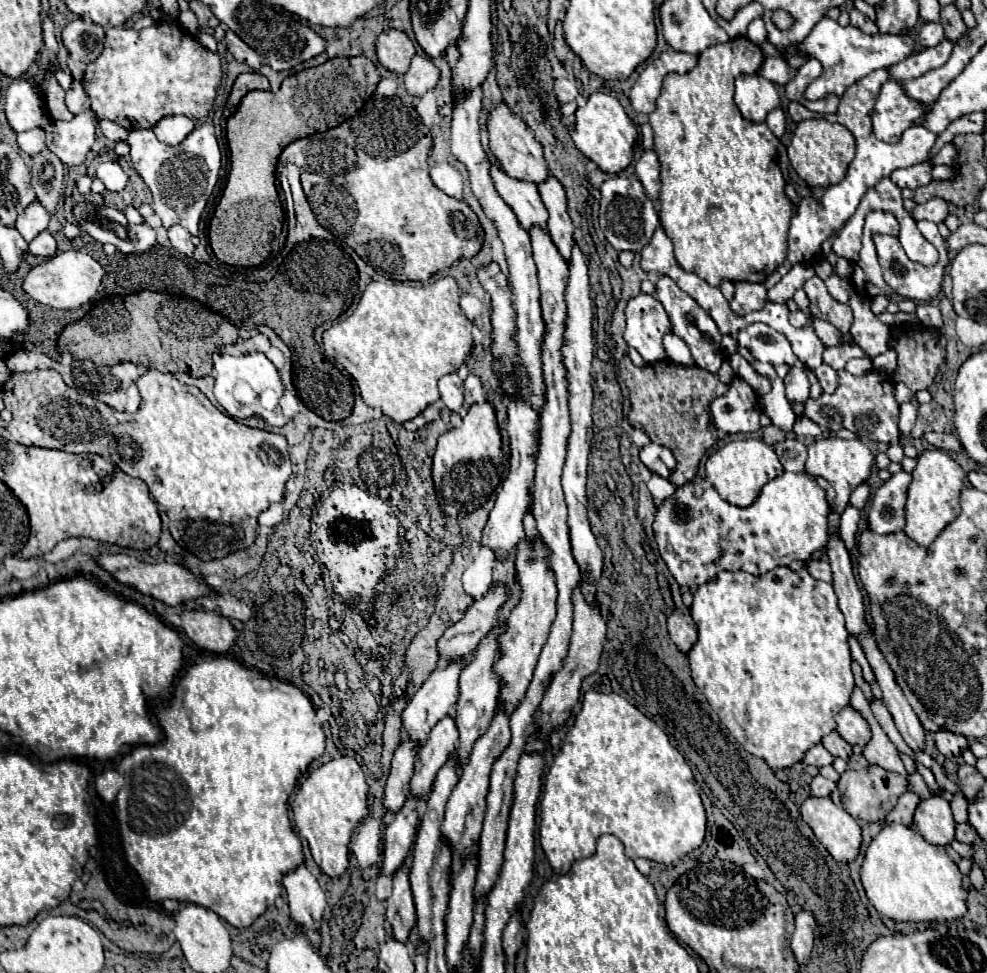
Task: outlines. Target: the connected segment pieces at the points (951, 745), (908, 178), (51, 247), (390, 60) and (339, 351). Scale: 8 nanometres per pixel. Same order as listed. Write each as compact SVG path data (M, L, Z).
M938 730L936 732L936 746L944 756L958 756L968 748L968 742L964 736L954 734L950 730Z
M928 162L924 164L916 164L912 168L902 168L902 170L896 170L892 172L890 180L898 186L898 188L918 188L918 186L924 186L932 180L932 166Z
M48 230L40 232L40 234L30 242L30 252L32 252L34 256L52 258L52 256L56 254L56 240L54 240L54 236L52 236Z
M384 30L376 40L376 56L380 64L396 74L404 74L410 68L414 52L412 40L402 30Z
M452 276L420 288L409 286L409 281L372 282L364 290L354 314L324 332L324 356L356 380L362 400L368 406L380 408L396 424L404 424L440 398L438 380L456 372L474 346L472 322L460 308L460 294L460 286Z

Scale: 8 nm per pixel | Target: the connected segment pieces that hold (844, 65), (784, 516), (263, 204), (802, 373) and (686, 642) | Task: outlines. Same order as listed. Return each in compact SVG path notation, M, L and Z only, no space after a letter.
M824 16L802 42L792 42L786 48L778 48L776 44L766 40L760 48L766 56L772 56L772 58L786 58L788 60L798 52L818 58L820 64L822 64L822 76L816 78L808 86L808 100L822 100L828 94L842 96L844 90L848 86L852 86L856 80L872 74L874 70L888 68L892 64L902 62L904 58L910 56L910 52L914 48L914 40L908 34L902 34L902 36L898 36L898 34L876 34L876 36L870 36L870 34L864 34L856 26L844 28L836 20L830 20L830 18Z
M784 472L782 476L770 480L758 500L748 508L732 506L720 498L720 494L708 486L700 496L696 496L692 482L676 488L672 498L666 498L658 508L654 520L654 534L658 542L658 550L668 570L676 578L680 586L700 586L716 580L716 576L724 570L728 572L748 572L752 576L762 576L778 566L788 566L792 560L808 562L810 556L824 546L828 538L828 512L830 504L826 500L826 492L806 474L806 472Z
M364 56L360 58L332 58L324 62L322 66L302 70L298 74L288 76L278 92L248 92L244 100L240 102L240 108L230 116L228 128L226 128L226 138L228 138L228 148L230 148L230 176L224 188L224 194L216 206L214 218L210 220L208 228L208 238L210 246L216 254L218 260L230 266L260 266L271 254L271 244L274 236L281 233L285 221L285 213L276 189L276 167L278 156L282 150L292 144L298 138L316 134L316 132L326 132L344 120L352 118L366 100L376 92L376 86L380 84L380 72L378 68Z
M796 362L790 372L784 378L786 396L790 402L804 402L810 394L810 380L808 380L808 368L804 364Z
M674 612L668 616L668 634L682 652L688 652L698 638L698 628L690 614Z

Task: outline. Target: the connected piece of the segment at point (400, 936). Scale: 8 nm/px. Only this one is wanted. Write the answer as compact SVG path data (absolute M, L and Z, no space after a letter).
M402 864L394 874L394 890L388 898L386 918L392 924L394 938L400 942L408 940L410 928L416 924L416 908L414 896L410 890L410 866Z

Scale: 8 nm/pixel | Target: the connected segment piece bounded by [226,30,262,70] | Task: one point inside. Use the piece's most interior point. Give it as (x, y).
(240, 50)

